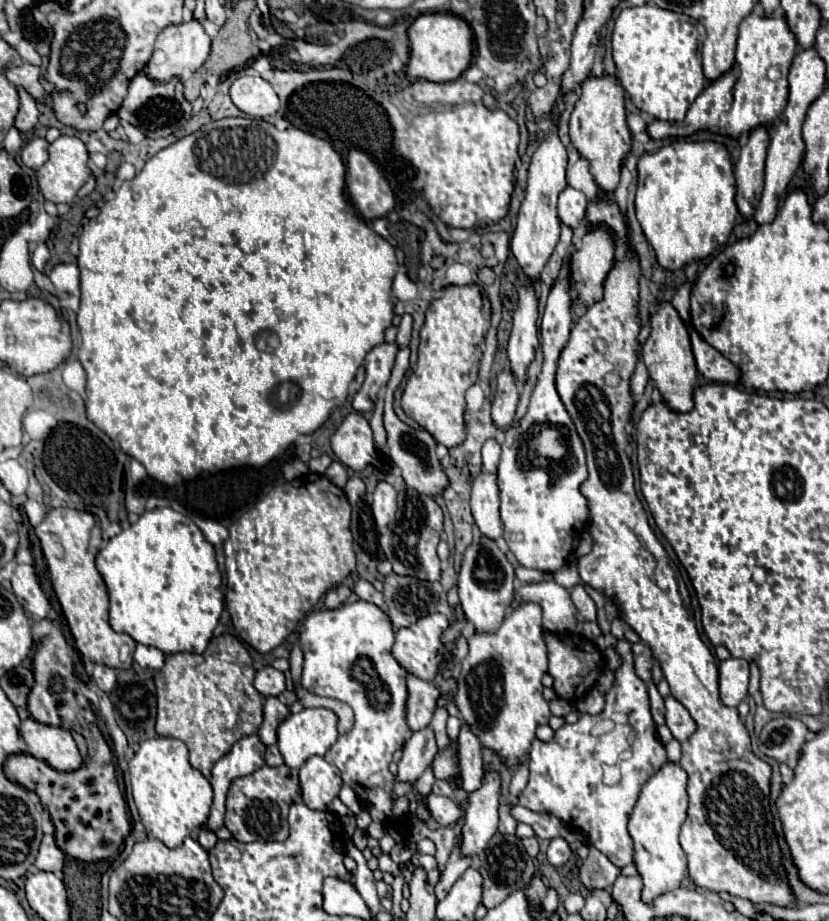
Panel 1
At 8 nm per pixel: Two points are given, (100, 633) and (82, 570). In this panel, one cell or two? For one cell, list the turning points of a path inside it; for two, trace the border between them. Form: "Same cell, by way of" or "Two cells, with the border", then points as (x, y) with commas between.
Same cell, by way of (102, 626), (90, 614)

